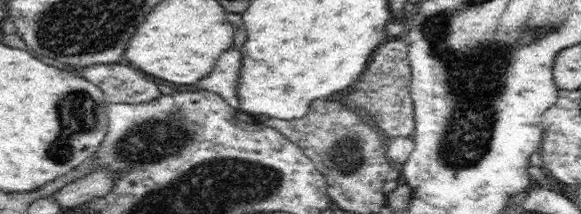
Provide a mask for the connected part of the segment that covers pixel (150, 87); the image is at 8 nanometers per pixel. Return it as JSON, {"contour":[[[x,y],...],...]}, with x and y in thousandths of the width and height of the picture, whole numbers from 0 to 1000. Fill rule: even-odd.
{"contour":[[[208,290],[146,308],[134,341],[169,402],[186,481],[246,486],[277,449],[270,383],[246,364],[225,308],[208,308]]]}

